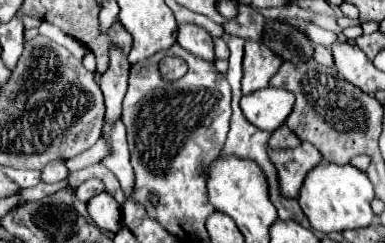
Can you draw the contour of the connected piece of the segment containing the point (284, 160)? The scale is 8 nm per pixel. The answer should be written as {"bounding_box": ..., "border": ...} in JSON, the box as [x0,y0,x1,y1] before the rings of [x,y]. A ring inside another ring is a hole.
{"bounding_box":[267,143,323,199],"border":[[[301,143],[295,149],[279,149],[279,151],[267,147],[267,155],[269,155],[269,161],[277,169],[281,195],[289,197],[289,199],[299,195],[299,189],[303,185],[305,175],[315,165],[319,165],[323,161],[319,157],[319,151],[307,143]]]}

